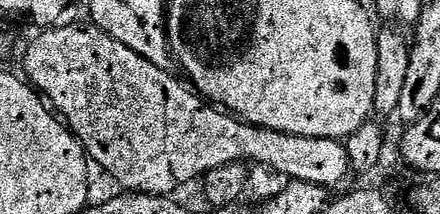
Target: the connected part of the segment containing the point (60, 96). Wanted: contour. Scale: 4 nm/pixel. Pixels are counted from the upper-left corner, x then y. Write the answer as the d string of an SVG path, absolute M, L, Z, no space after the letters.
M60 24L37 33L40 35L29 44L24 54L22 74L51 103L55 113L62 116L89 159L95 165L97 162L125 191L172 196L179 186L195 178L203 179L212 169L232 163L257 162L260 166L269 166L285 174L285 179L321 188L336 186L344 177L349 177L348 148L343 141L294 136L265 130L262 126L249 126L247 122L209 104L195 89L189 88L183 81L180 83L175 73L150 64L150 60L126 48L126 44L118 44L114 36L102 32L95 24L87 25L64 27Z

